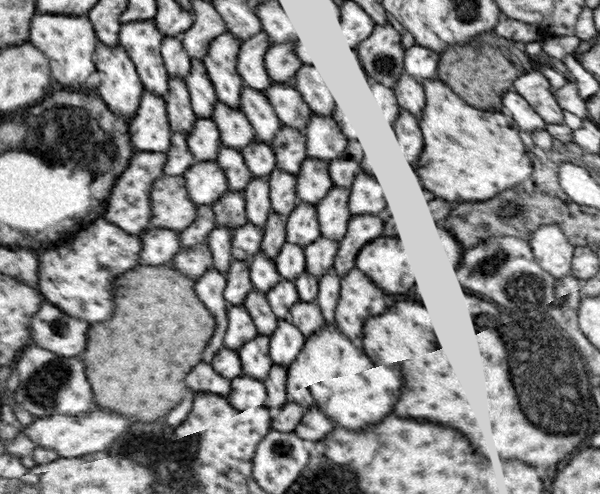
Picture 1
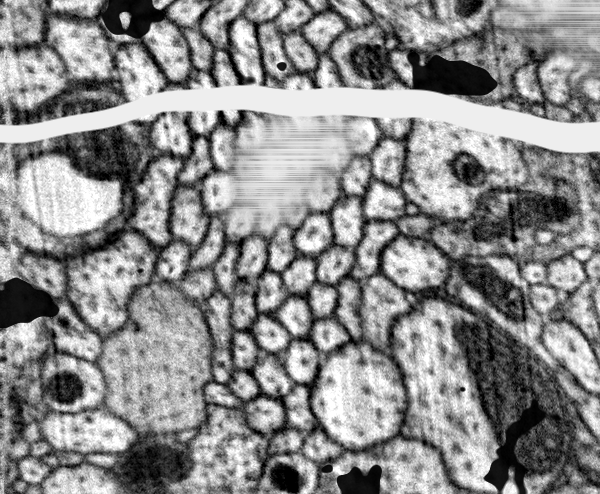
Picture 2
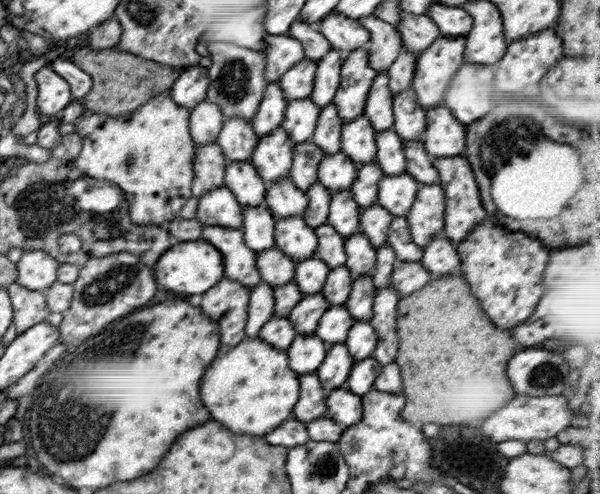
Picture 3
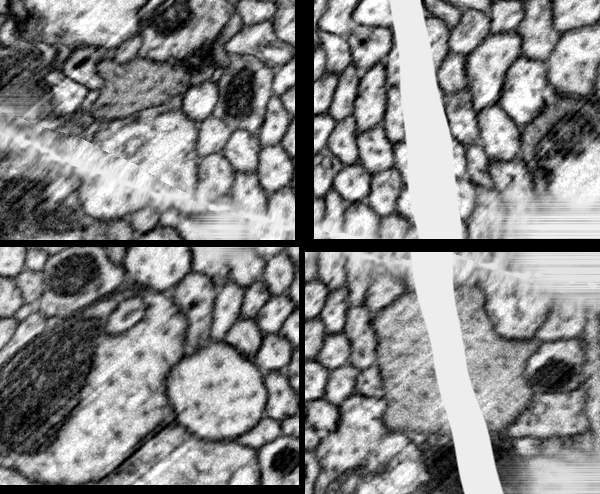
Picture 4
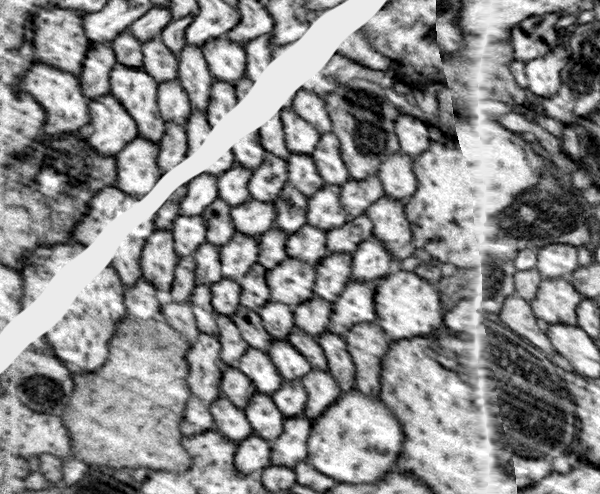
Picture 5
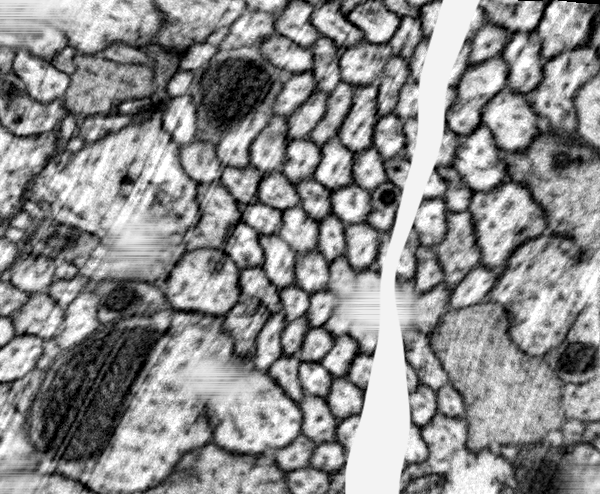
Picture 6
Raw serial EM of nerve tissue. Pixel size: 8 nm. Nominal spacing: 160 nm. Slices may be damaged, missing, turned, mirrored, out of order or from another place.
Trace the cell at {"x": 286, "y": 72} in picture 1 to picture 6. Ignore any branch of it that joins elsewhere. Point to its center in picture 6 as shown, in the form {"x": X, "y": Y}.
{"x": 310, "y": 111}

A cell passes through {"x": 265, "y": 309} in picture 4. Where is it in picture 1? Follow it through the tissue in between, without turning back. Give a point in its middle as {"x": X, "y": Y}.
{"x": 283, "y": 297}

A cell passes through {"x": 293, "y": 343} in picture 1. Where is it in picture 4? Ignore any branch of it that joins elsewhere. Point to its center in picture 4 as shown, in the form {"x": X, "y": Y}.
{"x": 273, "y": 353}

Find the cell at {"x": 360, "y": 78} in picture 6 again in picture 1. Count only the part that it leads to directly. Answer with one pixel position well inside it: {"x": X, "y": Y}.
{"x": 243, "y": 23}

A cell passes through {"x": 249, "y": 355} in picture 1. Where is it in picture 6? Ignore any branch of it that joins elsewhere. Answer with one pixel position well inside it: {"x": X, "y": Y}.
{"x": 342, "y": 399}

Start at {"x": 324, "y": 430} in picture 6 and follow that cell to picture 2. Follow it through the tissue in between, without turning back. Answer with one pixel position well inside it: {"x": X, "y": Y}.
{"x": 299, "y": 401}

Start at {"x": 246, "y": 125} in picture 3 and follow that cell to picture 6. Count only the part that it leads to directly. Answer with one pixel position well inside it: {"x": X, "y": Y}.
{"x": 239, "y": 183}

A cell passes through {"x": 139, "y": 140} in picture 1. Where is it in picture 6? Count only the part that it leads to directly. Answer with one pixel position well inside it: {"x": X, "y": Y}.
{"x": 475, "y": 158}

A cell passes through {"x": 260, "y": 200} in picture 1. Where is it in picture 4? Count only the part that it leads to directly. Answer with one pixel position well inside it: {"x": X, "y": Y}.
{"x": 360, "y": 227}

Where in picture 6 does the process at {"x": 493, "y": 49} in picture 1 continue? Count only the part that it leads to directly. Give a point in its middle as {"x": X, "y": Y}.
{"x": 98, "y": 84}

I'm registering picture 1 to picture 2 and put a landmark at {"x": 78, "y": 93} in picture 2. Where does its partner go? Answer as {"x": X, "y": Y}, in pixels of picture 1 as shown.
{"x": 52, "y": 104}

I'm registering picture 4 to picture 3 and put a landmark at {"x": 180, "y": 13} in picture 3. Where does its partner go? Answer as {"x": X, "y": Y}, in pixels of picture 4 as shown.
{"x": 190, "y": 21}

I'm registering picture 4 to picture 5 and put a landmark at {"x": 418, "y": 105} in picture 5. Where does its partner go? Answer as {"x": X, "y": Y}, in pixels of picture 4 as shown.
{"x": 198, "y": 82}

